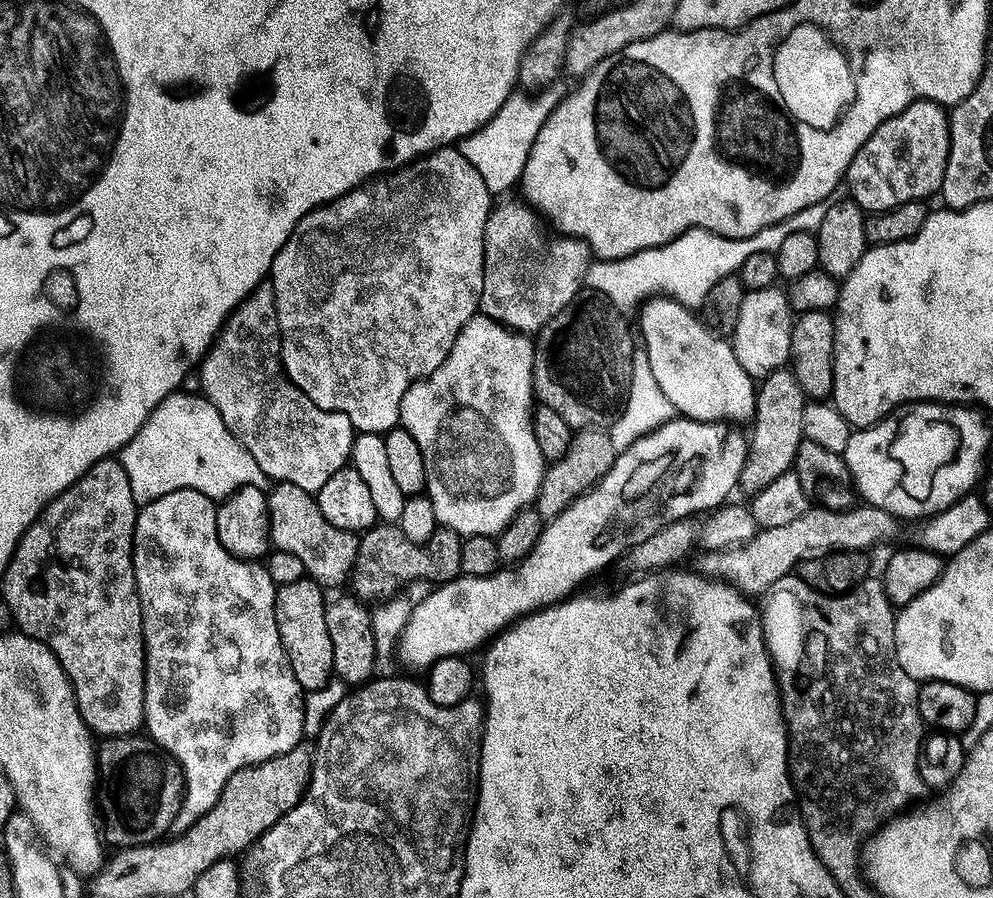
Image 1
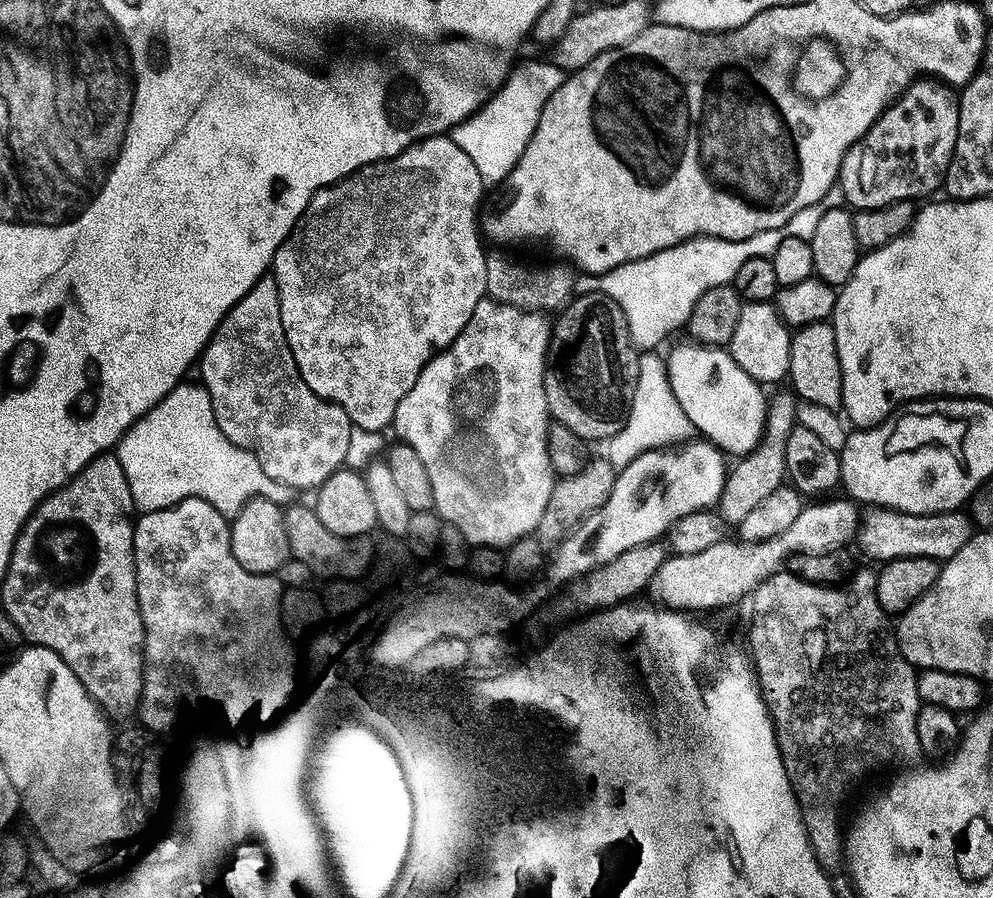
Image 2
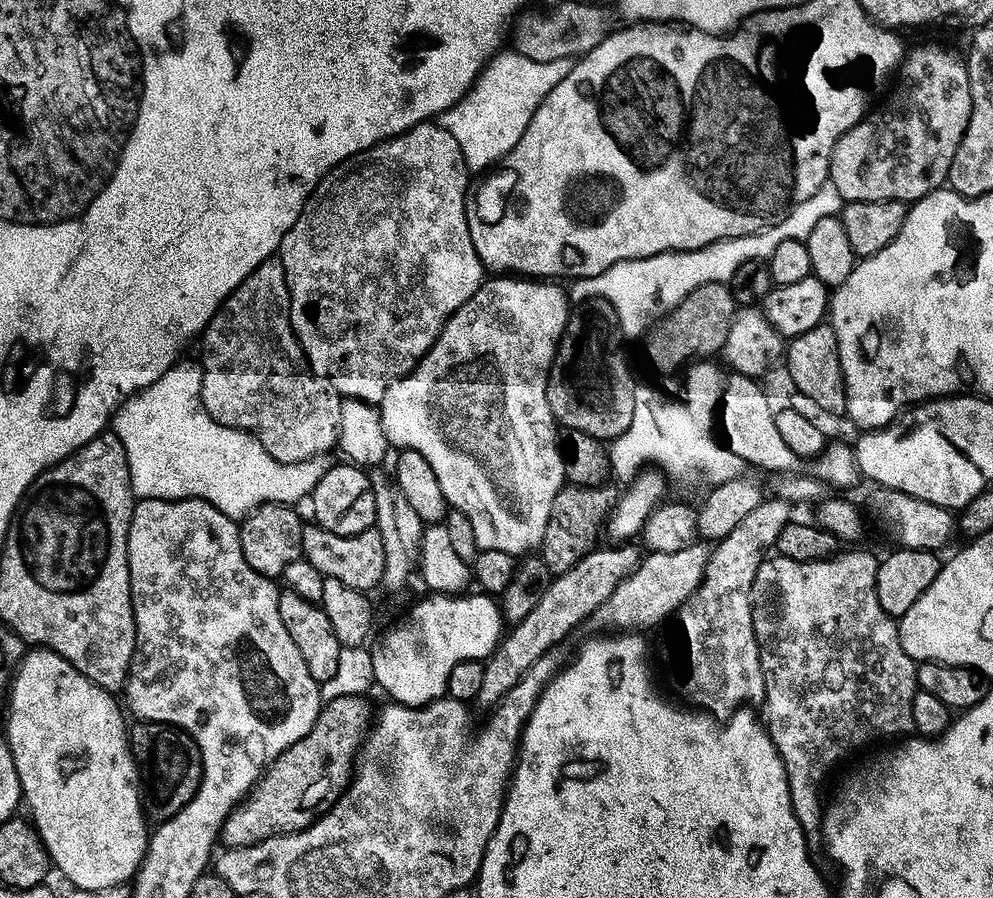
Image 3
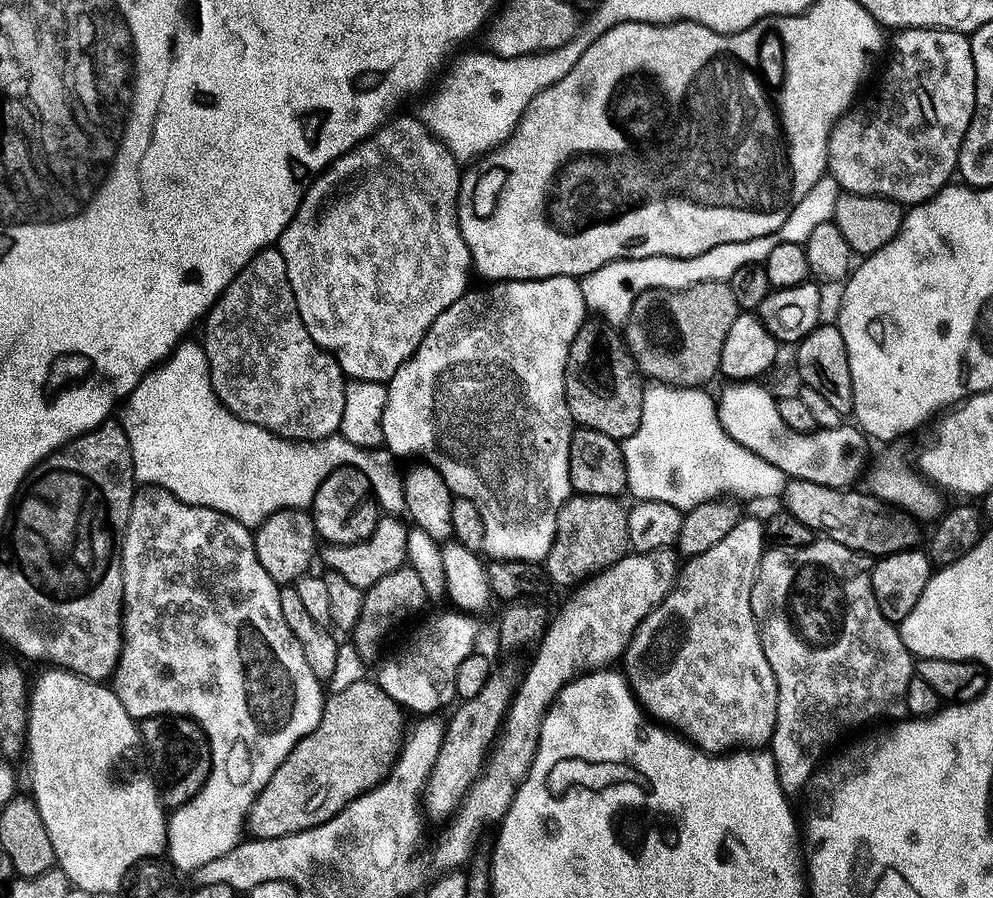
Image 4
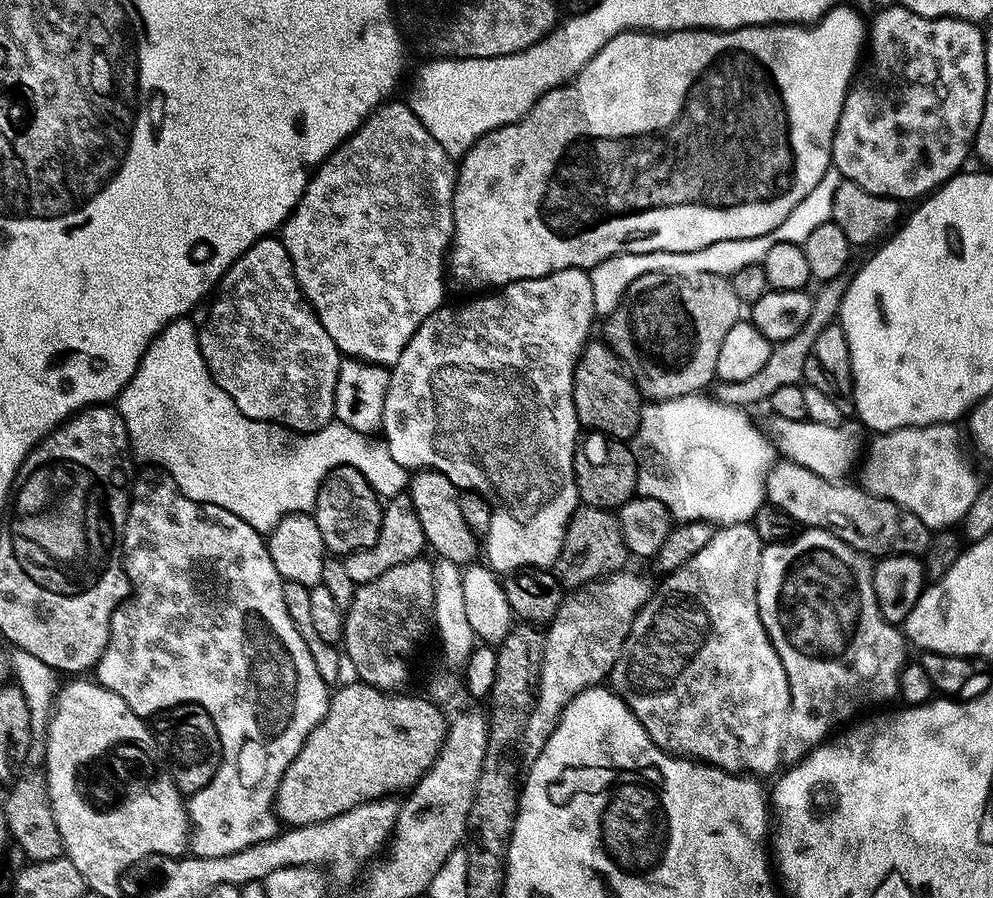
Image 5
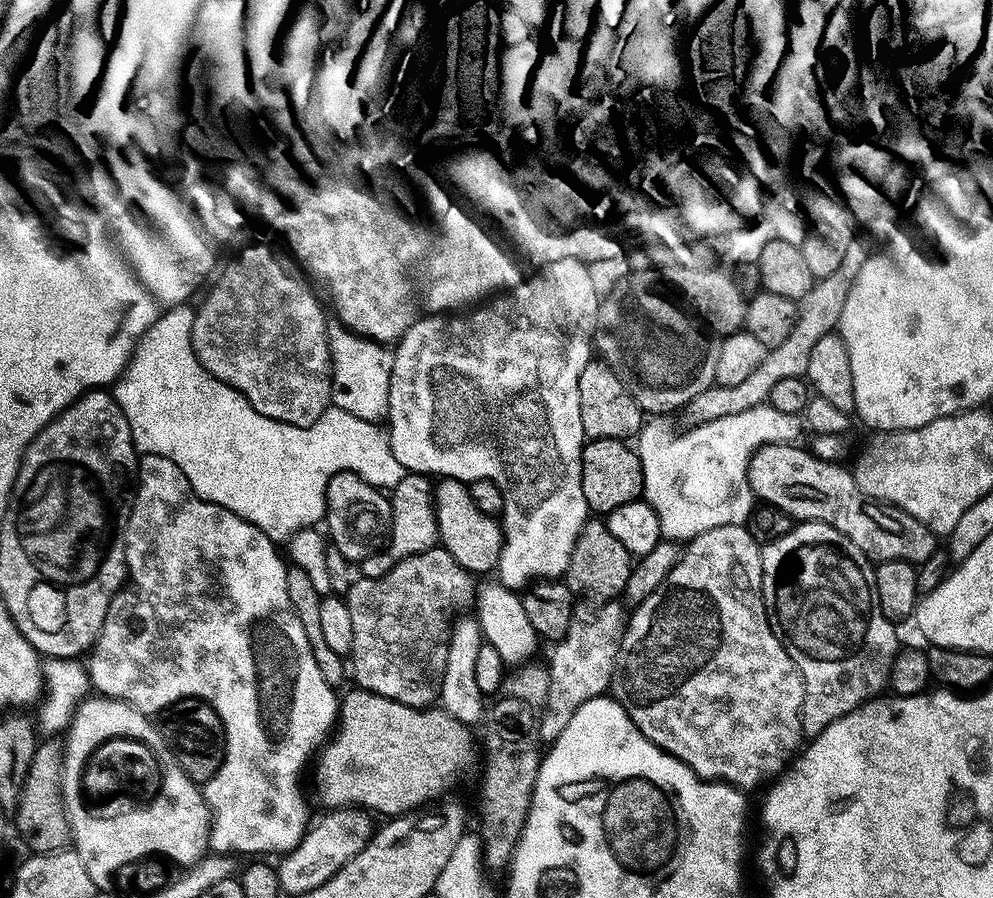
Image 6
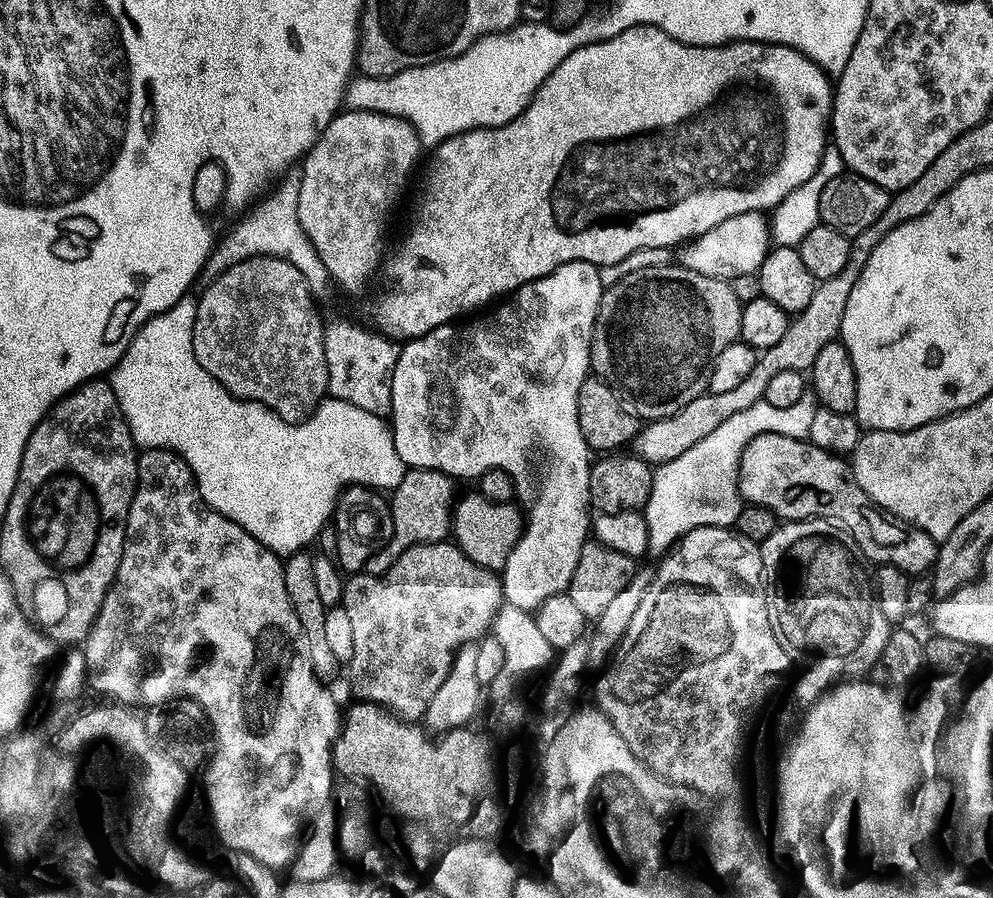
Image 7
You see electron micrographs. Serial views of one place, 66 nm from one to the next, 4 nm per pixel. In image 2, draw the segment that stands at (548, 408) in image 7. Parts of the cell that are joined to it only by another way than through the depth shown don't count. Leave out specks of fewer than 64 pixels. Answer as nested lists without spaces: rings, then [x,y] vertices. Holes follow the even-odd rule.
[[[485,298],[474,306],[474,314],[470,322],[454,338],[451,345],[442,352],[437,352],[433,360],[422,370],[422,374],[410,386],[410,390],[398,402],[394,429],[403,443],[414,446],[430,473],[430,486],[434,490],[432,503],[434,511],[441,521],[453,524],[467,538],[469,545],[487,546],[503,549],[518,538],[531,536],[542,522],[542,514],[546,510],[546,502],[550,502],[550,490],[556,485],[558,476],[552,471],[552,462],[548,453],[548,425],[550,413],[544,389],[544,370],[548,367],[548,343],[552,337],[553,325],[543,311],[528,311],[513,304],[504,304],[493,298]]]

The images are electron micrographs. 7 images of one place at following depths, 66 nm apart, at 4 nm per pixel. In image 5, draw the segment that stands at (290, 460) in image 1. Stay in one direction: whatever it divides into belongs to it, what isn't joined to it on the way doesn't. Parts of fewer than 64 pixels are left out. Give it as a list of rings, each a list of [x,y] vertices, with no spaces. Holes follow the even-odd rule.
[[[270,235],[252,244],[250,250],[229,266],[211,300],[208,317],[198,328],[200,353],[214,382],[230,394],[234,406],[238,406],[246,418],[279,424],[289,432],[316,432],[333,423],[335,383],[338,382],[342,354],[338,346],[334,346],[334,338],[322,330],[322,324],[304,299],[283,239]]]

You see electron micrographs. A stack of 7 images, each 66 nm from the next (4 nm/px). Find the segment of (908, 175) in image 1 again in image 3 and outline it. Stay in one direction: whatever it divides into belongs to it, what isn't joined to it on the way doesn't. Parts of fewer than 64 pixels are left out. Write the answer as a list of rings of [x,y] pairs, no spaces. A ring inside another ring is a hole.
[[[928,44],[925,48],[916,48],[905,55],[899,69],[898,77],[900,81],[896,84],[896,89],[888,96],[888,101],[881,106],[880,112],[869,111],[863,120],[859,120],[838,142],[832,151],[832,161],[828,167],[830,183],[838,190],[838,194],[846,202],[850,200],[861,200],[862,202],[874,202],[875,200],[903,200],[905,202],[915,202],[922,199],[926,194],[935,192],[936,189],[945,187],[948,179],[948,171],[954,162],[954,154],[958,154],[958,146],[966,134],[966,126],[970,122],[970,110],[972,109],[972,95],[970,94],[970,78],[968,77],[968,66],[963,55],[960,56],[950,49],[940,49],[936,44]]]

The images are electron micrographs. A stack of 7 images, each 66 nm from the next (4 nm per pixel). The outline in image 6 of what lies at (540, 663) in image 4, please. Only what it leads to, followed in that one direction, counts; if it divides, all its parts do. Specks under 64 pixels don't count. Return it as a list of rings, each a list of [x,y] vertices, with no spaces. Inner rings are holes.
[[[604,602],[593,616],[585,620],[573,619],[561,640],[555,641],[552,661],[546,667],[550,678],[550,690],[546,698],[544,713],[540,719],[540,739],[551,742],[566,730],[566,722],[574,718],[578,706],[595,696],[603,696],[610,689],[610,678],[614,670],[620,639],[626,627],[626,612],[616,602]]]

